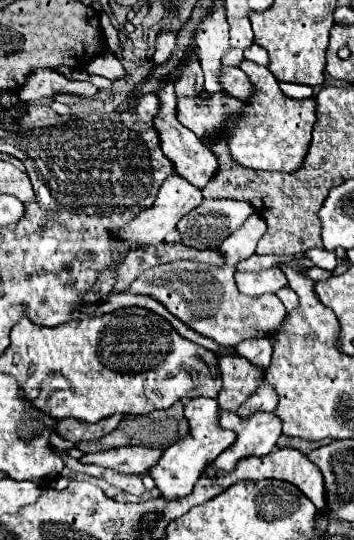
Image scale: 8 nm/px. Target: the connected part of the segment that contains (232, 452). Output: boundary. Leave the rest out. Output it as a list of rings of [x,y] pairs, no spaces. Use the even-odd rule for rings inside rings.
[[[221,409],[219,425],[223,429],[235,431],[237,435],[235,443],[209,463],[213,465],[213,469],[225,469],[225,473],[231,473],[237,467],[237,461],[249,455],[271,453],[281,435],[281,419],[273,413],[253,413],[247,419],[243,419],[233,411]]]

